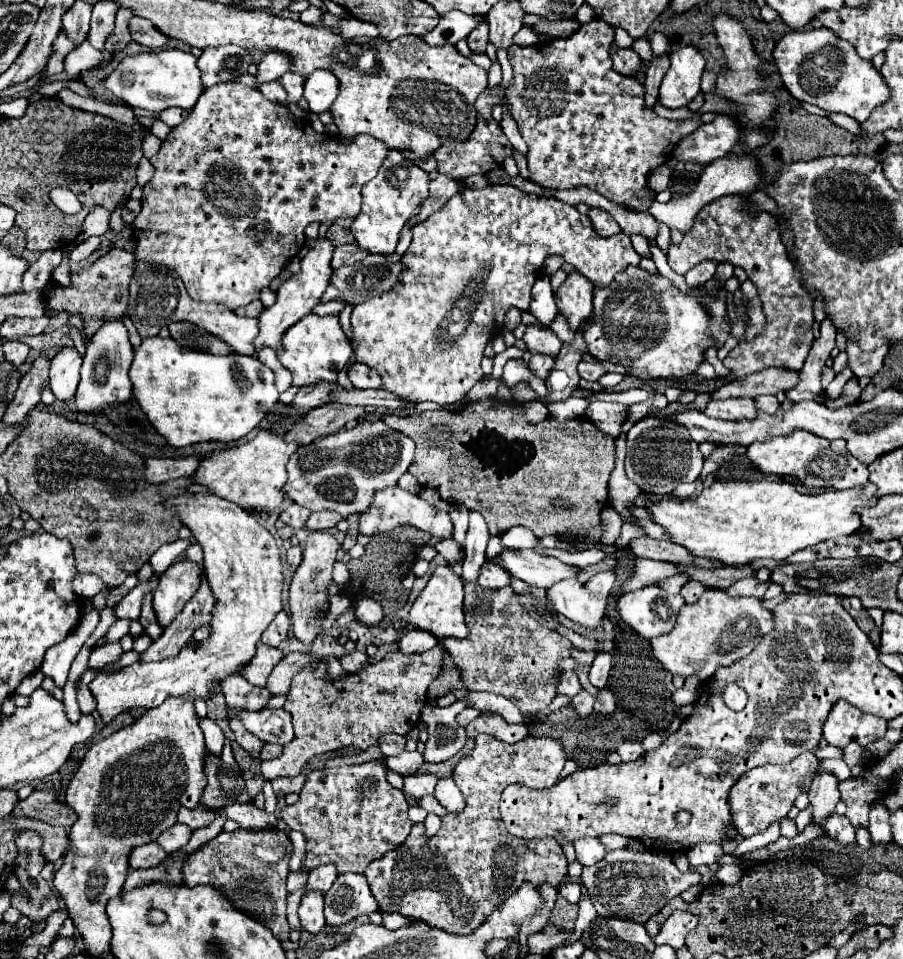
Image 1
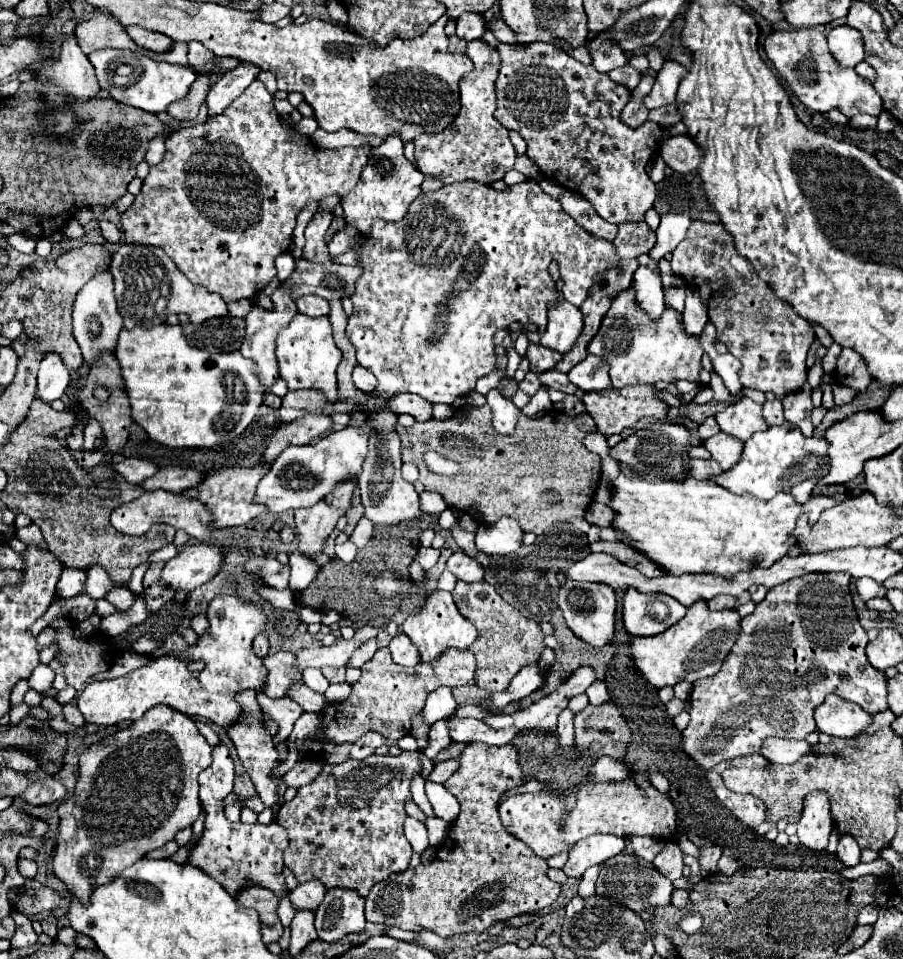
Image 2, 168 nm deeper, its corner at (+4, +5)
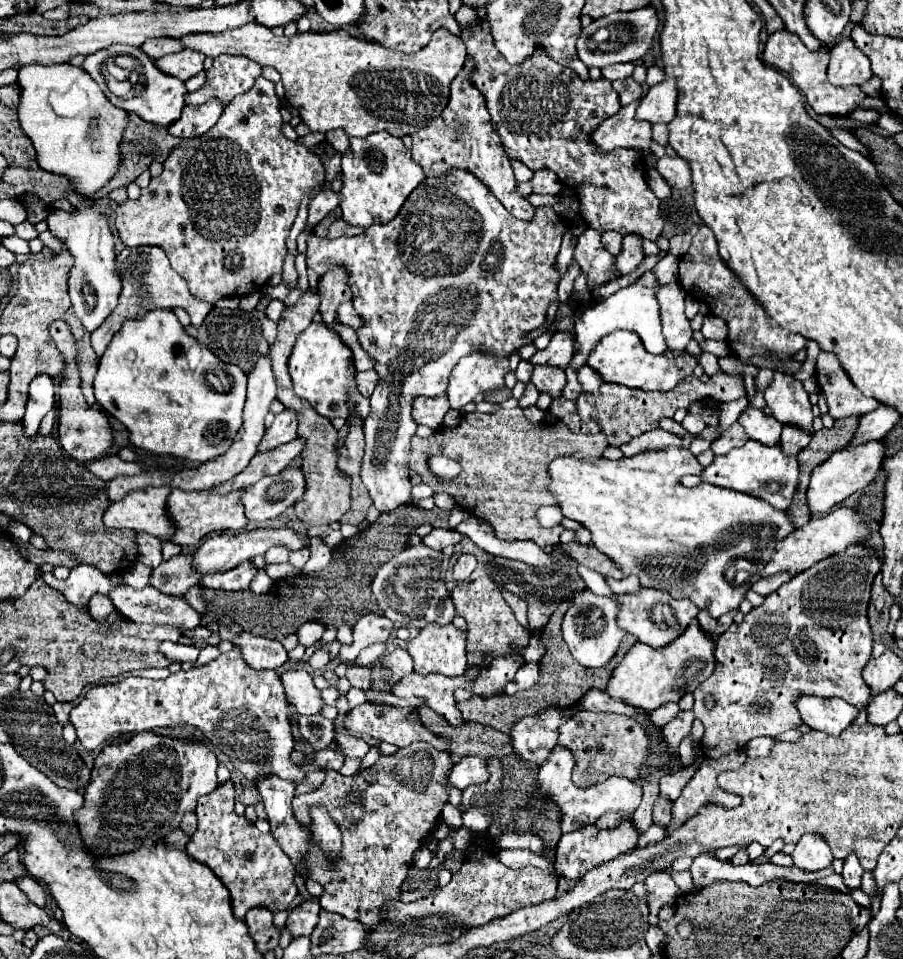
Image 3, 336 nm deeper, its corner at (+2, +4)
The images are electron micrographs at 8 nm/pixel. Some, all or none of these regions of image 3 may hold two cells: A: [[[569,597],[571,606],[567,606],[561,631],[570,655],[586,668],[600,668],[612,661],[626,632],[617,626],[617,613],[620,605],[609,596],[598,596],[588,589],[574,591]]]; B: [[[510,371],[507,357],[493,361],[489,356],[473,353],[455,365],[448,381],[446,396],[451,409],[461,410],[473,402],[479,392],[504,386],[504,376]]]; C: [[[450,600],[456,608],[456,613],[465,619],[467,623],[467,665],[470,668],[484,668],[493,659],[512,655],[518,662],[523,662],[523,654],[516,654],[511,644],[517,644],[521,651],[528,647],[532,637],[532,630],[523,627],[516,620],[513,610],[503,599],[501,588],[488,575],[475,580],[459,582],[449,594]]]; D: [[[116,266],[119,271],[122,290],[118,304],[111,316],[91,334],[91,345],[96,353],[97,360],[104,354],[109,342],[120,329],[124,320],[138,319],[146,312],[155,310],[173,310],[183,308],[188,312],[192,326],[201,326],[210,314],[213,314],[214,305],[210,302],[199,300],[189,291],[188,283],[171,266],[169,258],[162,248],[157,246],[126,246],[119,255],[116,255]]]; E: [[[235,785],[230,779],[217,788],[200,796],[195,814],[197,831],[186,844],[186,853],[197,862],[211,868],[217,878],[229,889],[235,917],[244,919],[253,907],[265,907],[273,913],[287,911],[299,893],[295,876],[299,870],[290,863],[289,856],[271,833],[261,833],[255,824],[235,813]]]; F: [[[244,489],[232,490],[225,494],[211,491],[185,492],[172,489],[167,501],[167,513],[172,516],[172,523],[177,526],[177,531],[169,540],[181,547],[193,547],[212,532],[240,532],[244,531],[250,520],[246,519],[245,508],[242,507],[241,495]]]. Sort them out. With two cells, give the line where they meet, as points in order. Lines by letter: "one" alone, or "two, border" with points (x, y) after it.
A: one
B: one
C: one
D: one
E: one
F: one

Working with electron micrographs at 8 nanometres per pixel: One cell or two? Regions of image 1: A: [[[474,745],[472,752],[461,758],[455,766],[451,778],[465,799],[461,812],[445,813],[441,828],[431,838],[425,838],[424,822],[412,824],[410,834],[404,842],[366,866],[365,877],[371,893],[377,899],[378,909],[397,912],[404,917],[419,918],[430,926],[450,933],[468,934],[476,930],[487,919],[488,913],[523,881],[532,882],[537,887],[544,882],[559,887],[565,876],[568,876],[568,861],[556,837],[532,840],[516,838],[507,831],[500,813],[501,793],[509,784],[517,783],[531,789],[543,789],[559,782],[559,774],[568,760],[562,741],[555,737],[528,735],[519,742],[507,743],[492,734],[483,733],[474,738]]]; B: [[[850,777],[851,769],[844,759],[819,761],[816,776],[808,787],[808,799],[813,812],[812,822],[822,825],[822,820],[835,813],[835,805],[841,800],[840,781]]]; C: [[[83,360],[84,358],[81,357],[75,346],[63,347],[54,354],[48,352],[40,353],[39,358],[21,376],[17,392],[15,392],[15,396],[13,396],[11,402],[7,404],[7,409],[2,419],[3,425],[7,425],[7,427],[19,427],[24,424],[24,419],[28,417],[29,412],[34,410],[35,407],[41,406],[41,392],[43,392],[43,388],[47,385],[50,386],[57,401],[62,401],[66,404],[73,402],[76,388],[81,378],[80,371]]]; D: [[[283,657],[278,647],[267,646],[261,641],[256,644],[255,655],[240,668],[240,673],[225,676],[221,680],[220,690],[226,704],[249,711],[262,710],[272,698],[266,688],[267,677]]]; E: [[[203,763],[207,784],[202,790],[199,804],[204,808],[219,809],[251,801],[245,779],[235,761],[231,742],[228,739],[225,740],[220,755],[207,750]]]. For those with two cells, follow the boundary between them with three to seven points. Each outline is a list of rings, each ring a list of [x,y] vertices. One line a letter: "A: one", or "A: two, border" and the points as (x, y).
A: one
B: two, border (817, 773), (830, 770), (840, 780)
C: two, border (53, 354), (49, 364), (49, 384)
D: two, border (240, 673), (253, 684), (265, 687)
E: one

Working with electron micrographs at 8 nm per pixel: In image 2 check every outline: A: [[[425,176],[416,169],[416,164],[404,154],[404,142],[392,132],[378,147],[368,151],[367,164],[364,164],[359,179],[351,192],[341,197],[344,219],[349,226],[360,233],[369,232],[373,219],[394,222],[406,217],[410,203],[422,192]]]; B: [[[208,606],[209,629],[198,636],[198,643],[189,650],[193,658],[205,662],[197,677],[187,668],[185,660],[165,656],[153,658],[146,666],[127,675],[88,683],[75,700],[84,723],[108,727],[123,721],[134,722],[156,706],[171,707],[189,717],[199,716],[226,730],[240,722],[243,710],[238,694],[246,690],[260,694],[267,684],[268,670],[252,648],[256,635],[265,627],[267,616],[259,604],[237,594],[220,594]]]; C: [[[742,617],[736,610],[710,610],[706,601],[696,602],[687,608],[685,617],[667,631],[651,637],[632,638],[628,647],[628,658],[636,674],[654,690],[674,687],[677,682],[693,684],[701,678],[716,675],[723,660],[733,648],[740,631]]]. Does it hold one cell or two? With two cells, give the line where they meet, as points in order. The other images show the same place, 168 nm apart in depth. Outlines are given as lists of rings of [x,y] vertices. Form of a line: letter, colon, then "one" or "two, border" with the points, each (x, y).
A: one
B: one
C: one

